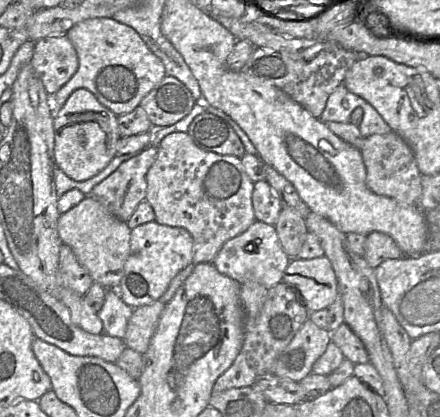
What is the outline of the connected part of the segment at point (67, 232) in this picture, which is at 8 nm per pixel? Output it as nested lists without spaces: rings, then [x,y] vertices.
[[[86,196],[60,215],[58,233],[62,243],[72,249],[78,262],[88,271],[95,283],[106,289],[118,289],[130,251],[131,229],[127,222],[115,217],[98,199]]]

